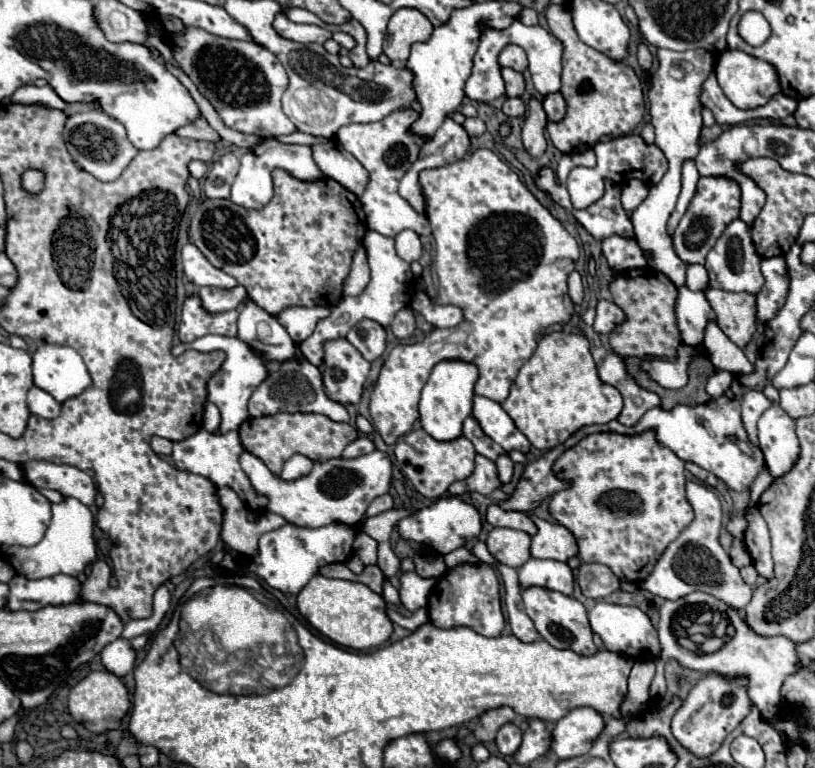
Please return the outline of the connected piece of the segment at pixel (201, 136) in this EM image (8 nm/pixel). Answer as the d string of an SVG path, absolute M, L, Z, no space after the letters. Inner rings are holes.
M199 116L195 122L187 124L187 126L181 126L175 130L177 136L183 136L183 138L195 138L195 140L209 140L209 142L219 142L221 136L215 132L215 130L203 130L201 128L201 120L203 116Z

